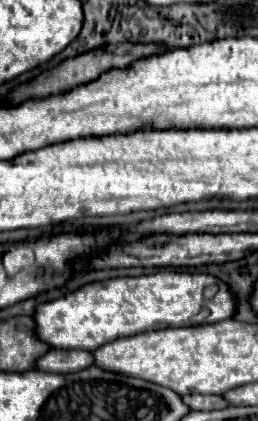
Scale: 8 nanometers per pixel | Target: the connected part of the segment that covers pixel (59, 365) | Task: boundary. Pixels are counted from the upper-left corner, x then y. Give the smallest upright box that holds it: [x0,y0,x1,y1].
[36,349,94,373]

